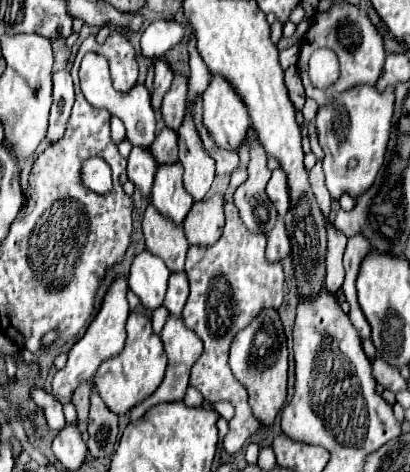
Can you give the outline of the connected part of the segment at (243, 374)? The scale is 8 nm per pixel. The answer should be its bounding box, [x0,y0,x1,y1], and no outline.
[230,308,288,426]

